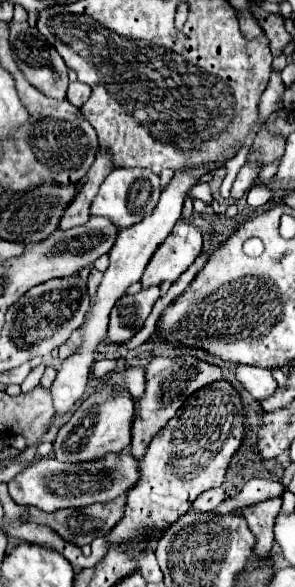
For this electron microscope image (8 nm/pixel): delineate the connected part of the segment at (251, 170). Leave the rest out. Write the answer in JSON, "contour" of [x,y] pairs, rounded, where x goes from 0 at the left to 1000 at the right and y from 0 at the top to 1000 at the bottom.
{"contour":[[[834,276],[814,286],[814,293],[793,307],[793,317],[786,317],[786,337],[793,341],[814,341],[814,337],[834,334],[834,327],[861,313],[861,307],[875,303],[875,293],[881,293],[881,276]]]}

